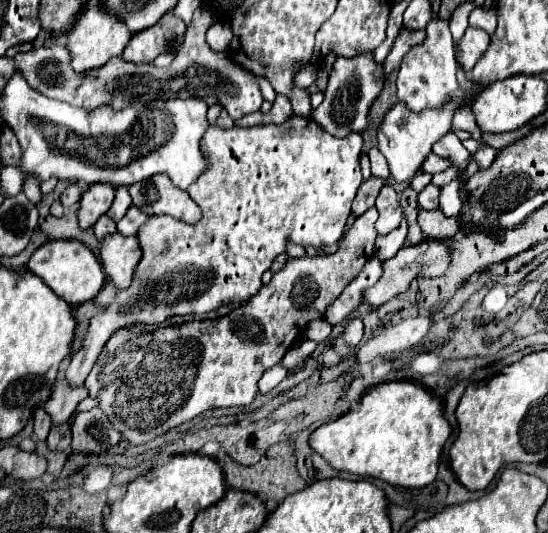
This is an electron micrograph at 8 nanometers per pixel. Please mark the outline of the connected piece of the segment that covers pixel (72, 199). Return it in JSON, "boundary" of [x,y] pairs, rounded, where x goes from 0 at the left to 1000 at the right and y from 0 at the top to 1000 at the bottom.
{"boundary":[[[131,341],[131,345],[124,345],[124,353],[120,353],[120,360],[113,364],[113,386],[128,386],[128,383],[139,383],[142,375],[146,375],[146,368],[150,368],[150,356],[146,356],[146,341]]]}

